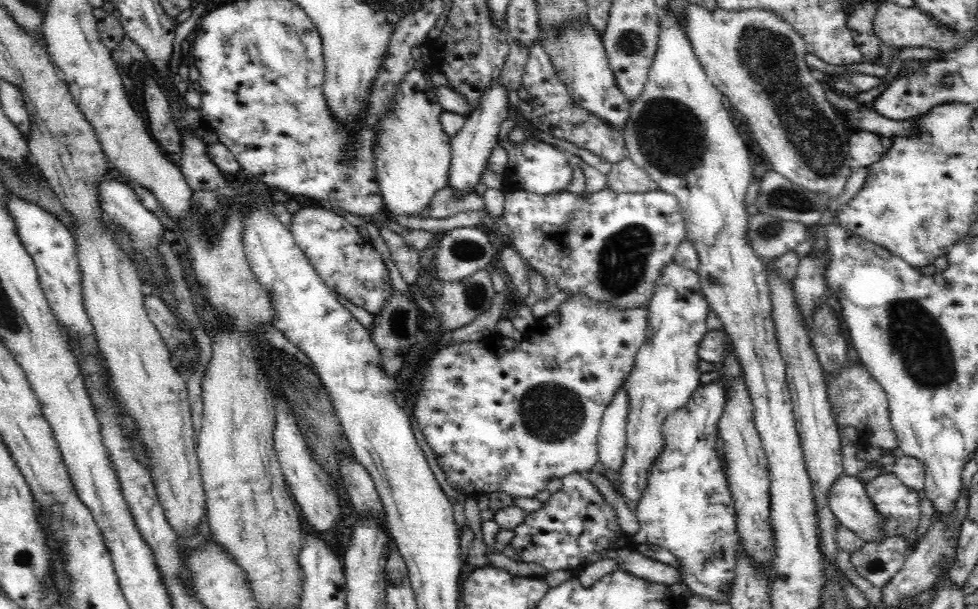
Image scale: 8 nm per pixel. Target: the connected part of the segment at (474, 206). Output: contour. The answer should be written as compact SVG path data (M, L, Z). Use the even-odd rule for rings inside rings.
M448 185L435 194L429 207L423 212L423 217L448 218L467 210L486 210L482 190L477 192L474 188L470 188L461 192Z

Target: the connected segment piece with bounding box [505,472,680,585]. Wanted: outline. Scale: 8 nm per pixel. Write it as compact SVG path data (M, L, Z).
M577 472L564 476L562 488L542 502L538 510L524 515L522 522L512 531L514 536L505 546L513 548L517 560L540 564L548 573L554 570L577 572L592 562L612 559L617 565L616 570L636 578L662 585L680 584L680 573L676 567L637 551L629 540L630 536L619 527L618 515L603 493Z

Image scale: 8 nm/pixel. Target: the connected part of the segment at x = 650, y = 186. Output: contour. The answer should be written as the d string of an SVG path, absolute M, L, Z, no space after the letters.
M626 158L612 165L612 170L606 175L606 184L614 192L646 192L661 190L650 175Z

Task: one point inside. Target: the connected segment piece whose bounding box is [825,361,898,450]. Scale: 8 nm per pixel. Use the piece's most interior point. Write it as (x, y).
(857, 400)

